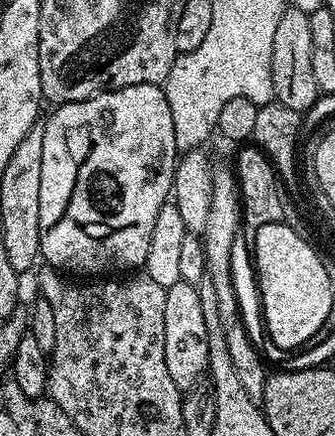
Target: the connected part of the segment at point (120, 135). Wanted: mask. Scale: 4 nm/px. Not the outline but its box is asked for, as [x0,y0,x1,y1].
[39,85,177,275]

